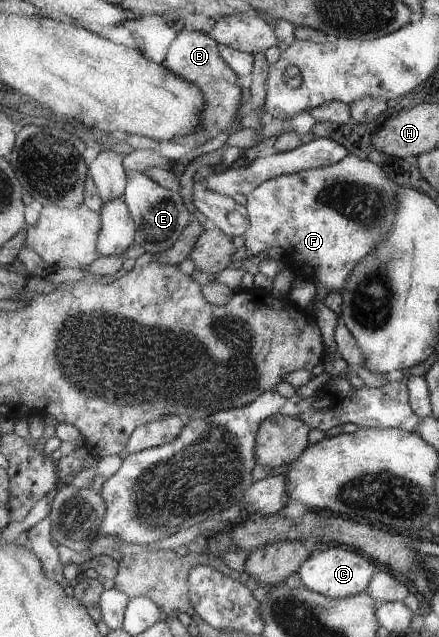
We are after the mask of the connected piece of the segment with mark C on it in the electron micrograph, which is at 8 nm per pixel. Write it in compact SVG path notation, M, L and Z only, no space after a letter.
M328 546L317 548L312 556L304 562L298 572L301 584L313 591L332 598L346 598L369 592L373 576L380 570L365 555L352 552L350 548Z

